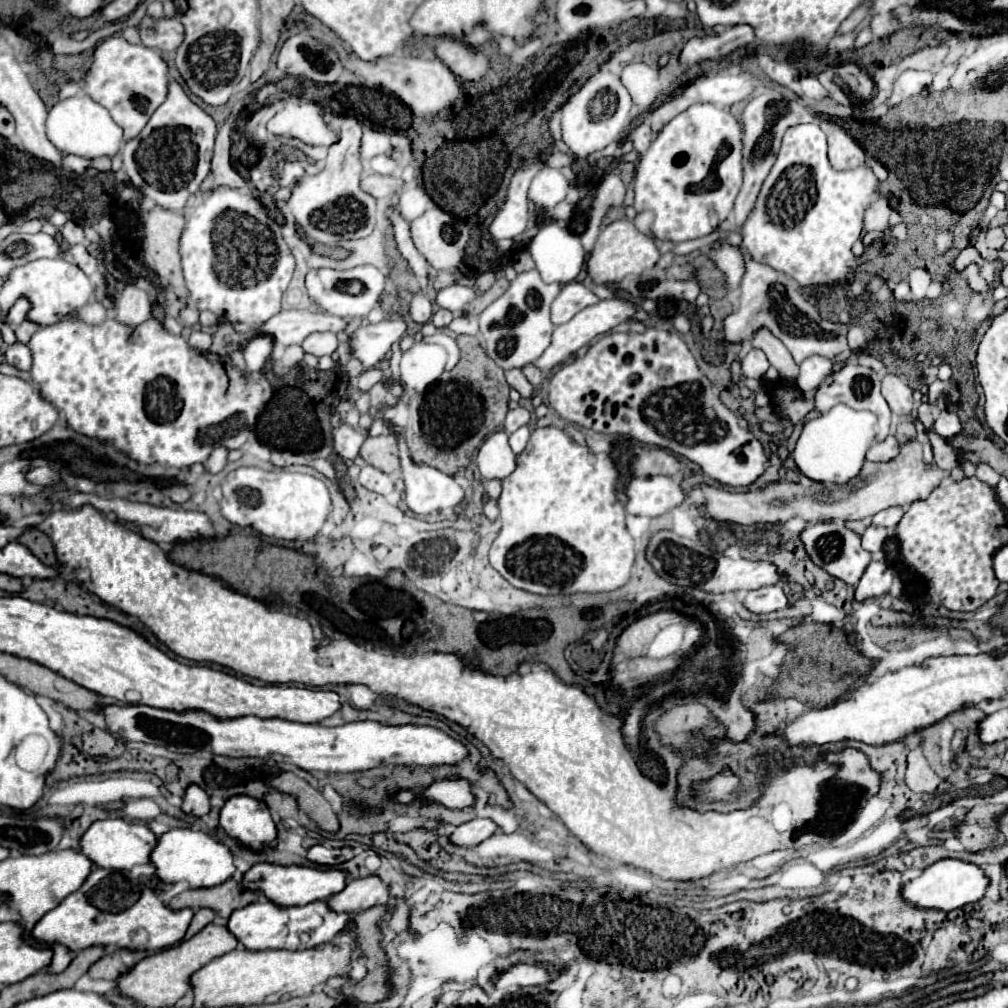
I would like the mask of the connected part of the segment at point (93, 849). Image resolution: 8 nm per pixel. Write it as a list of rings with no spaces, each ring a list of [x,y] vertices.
[[[106,818],[94,822],[84,836],[78,840],[80,852],[92,860],[94,866],[108,868],[108,870],[130,870],[136,864],[150,862],[150,848],[156,844],[156,834],[142,822],[126,822],[122,818]]]

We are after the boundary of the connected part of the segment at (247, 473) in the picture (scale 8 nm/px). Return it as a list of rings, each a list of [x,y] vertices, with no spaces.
[[[236,468],[222,482],[222,514],[226,520],[238,526],[250,526],[256,532],[288,540],[288,542],[308,542],[312,540],[328,512],[330,512],[330,492],[320,478],[300,472],[282,472],[282,470],[262,470],[262,468]]]

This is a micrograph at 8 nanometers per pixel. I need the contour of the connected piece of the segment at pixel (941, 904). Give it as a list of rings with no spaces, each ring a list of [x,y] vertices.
[[[938,860],[932,866],[924,868],[920,876],[916,876],[914,880],[908,880],[902,884],[900,888],[900,896],[904,902],[916,906],[916,908],[930,908],[930,910],[942,910],[942,912],[950,912],[956,908],[962,908],[964,904],[972,904],[978,902],[984,892],[988,890],[988,876],[984,876],[982,868],[976,864],[968,864],[962,860]]]

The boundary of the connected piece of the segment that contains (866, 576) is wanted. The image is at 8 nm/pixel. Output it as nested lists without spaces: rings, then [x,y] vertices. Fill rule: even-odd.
[[[870,562],[854,590],[854,600],[860,602],[866,598],[880,598],[890,590],[892,580],[894,572],[886,562]]]

